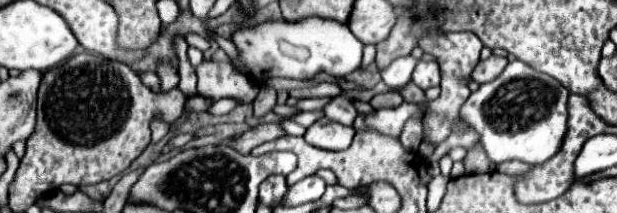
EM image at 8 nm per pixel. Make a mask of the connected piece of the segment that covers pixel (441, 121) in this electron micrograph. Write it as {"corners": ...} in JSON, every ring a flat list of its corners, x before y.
{"corners":[[431,31,431,33,425,35,425,39,419,41,419,47,425,53,433,55,439,65,443,65,441,67,441,79,443,79,441,81,441,95,439,95,437,101,431,101,427,105,427,115,423,117,423,141,433,145,433,147,437,147,451,133,453,119,459,117,459,109,467,101,467,97,471,93,469,87,467,87,467,81,469,81,471,71,479,63,479,55,481,55,483,43,473,33,441,33,441,31]]}

